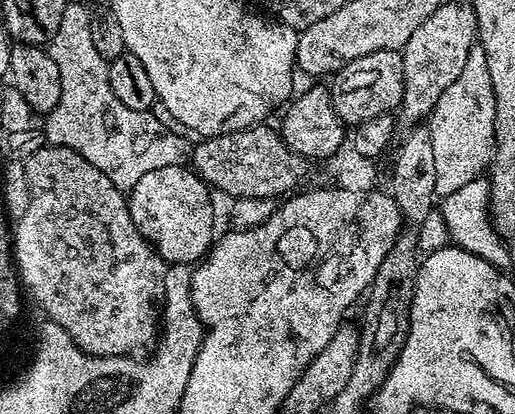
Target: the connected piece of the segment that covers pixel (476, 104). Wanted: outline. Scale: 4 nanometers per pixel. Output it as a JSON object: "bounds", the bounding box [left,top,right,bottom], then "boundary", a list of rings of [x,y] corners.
{"bounds":[430,59,496,198],"boundary":[[[476,59],[471,62],[470,71],[458,75],[458,79],[442,91],[438,103],[432,108],[430,128],[434,143],[436,192],[441,198],[479,178],[491,166],[496,151],[495,106],[496,97],[492,93],[488,70],[483,60]]]}

